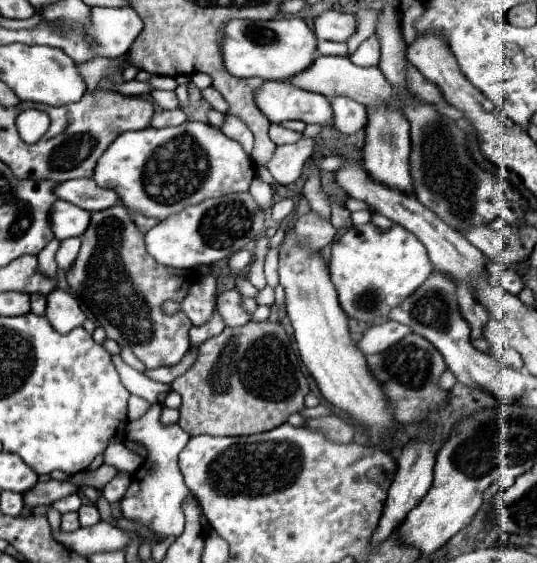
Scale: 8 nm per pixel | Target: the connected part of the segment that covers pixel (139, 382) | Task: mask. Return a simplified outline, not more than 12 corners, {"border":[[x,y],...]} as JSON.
{"border":[[112,356],[124,387],[150,403],[170,385],[156,383]]}

